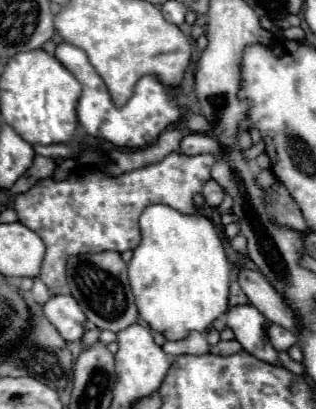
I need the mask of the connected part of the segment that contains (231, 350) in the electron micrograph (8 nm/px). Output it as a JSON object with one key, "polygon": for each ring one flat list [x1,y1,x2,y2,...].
{"polygon":[[219,341,215,347,211,347,213,355,221,355,221,357,229,357,241,351,241,345,237,341]]}

